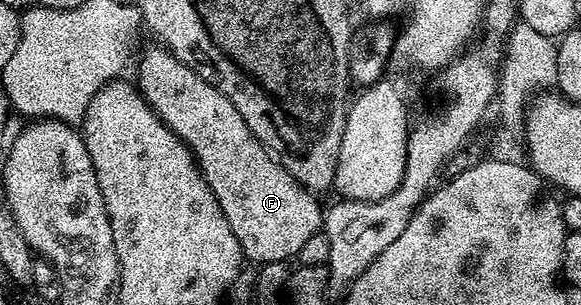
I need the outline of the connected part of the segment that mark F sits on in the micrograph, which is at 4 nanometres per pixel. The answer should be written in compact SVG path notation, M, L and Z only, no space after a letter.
M156 46L142 53L135 86L148 101L149 108L189 146L201 166L201 176L207 181L223 217L227 217L227 225L231 225L231 233L235 233L235 241L239 241L242 256L246 260L254 259L257 265L283 263L297 257L311 236L322 230L323 207L317 204L318 196L283 169L281 162L247 129L247 121L243 121L239 109L231 105L223 92L215 89L190 64L174 57L172 51Z

